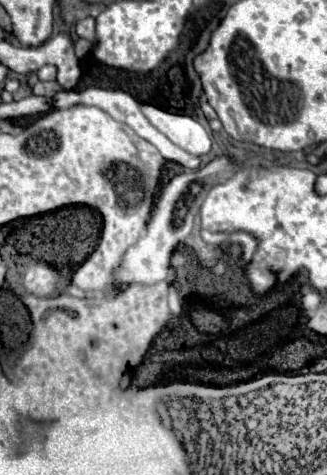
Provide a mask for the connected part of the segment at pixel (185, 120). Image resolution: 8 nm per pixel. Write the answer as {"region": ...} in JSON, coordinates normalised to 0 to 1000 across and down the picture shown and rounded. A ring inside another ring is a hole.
{"region":[[[434,221],[453,255],[495,276],[526,301],[569,314],[587,326],[624,326],[642,318],[642,280],[606,259],[602,248],[575,242],[526,242],[477,221]]]}

